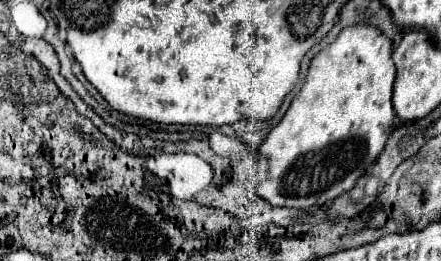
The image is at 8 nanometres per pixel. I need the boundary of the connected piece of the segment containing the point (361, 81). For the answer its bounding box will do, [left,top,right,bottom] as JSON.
[259,25,393,211]

